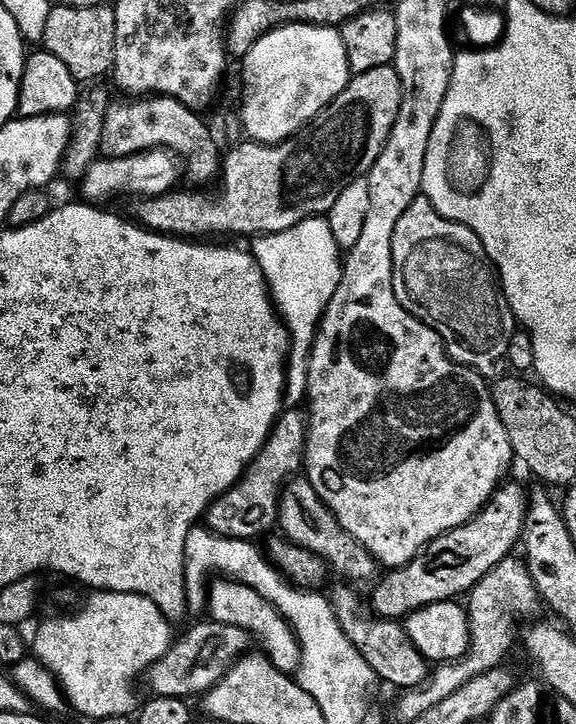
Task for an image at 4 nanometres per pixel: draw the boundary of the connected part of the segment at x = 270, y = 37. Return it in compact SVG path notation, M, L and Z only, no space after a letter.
M284 22L255 41L247 53L247 91L252 95L252 106L258 109L261 123L274 125L288 134L299 133L301 129L309 127L338 94L342 94L350 79L350 65L345 37L341 29L339 32L336 28L339 27L324 22Z

